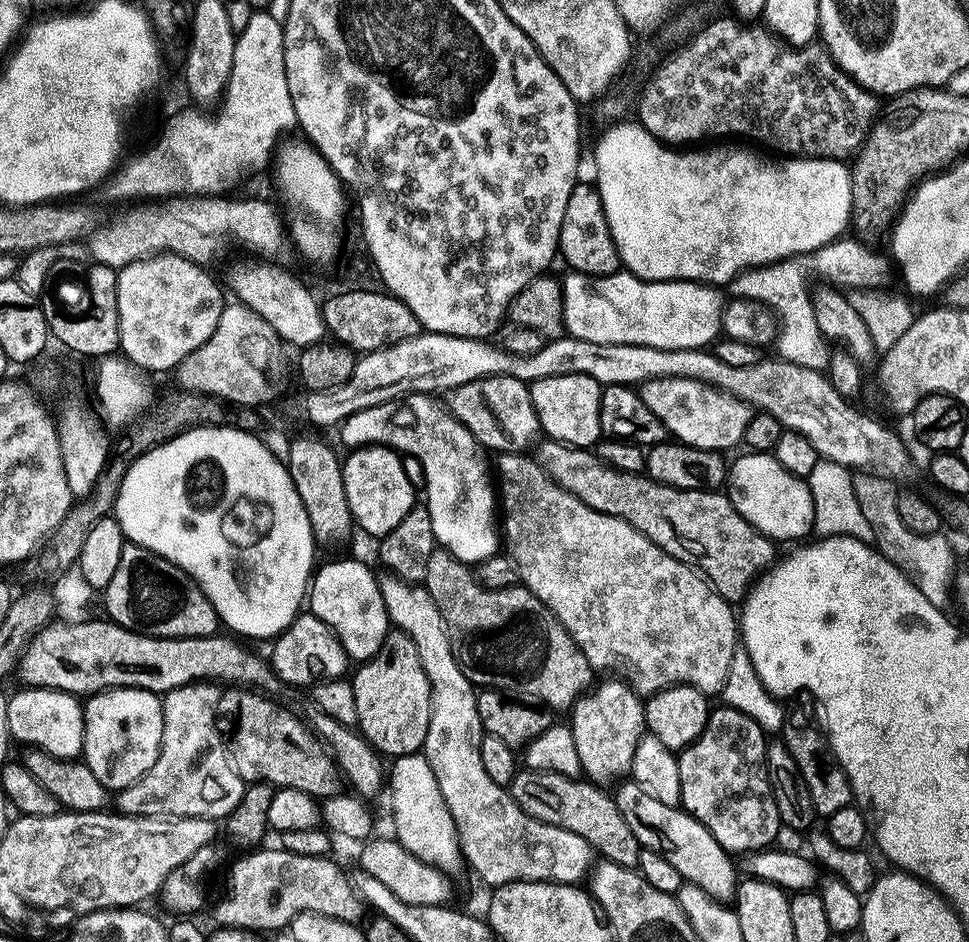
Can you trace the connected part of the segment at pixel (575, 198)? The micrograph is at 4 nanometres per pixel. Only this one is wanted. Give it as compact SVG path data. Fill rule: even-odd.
M577 183L574 194L570 194L570 206L566 206L566 222L562 222L559 255L569 264L573 273L581 276L613 276L621 271L618 246L612 237L610 222L602 202L602 194L595 183Z

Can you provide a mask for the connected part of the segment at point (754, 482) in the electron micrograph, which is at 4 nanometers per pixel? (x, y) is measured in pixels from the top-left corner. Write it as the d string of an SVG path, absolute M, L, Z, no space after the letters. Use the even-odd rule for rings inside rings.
M752 452L747 455L738 457L736 461L733 459L728 469L726 495L734 510L738 510L738 514L742 514L742 518L746 518L746 522L750 522L754 530L761 532L770 541L804 539L807 541L809 539L807 536L813 535L815 526L814 495L809 488L809 481L790 474L790 470L786 470L786 466L782 466L775 455L766 452Z

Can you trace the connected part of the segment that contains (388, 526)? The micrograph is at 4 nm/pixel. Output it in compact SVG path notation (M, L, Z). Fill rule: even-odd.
M357 448L351 453L349 460L343 461L344 481L346 482L346 498L350 498L350 510L355 527L360 528L368 536L383 538L389 536L394 530L398 530L400 523L410 514L410 510L417 507L418 490L406 478L406 466L404 456L397 452L395 448Z

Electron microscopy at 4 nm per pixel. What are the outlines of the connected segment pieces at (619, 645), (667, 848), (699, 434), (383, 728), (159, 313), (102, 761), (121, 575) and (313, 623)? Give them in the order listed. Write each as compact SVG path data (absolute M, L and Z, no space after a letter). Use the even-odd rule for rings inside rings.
M504 454L499 457L500 476L498 472L498 504L502 509L502 536L506 541L507 555L518 566L523 587L528 588L548 609L552 615L558 617L562 626L574 638L574 642L586 654L593 671L600 670L613 674L631 685L642 698L655 696L664 689L678 685L690 685L704 696L709 698L721 695L730 674L730 668L740 644L740 624L735 609L728 600L722 598L716 589L708 583L703 575L681 560L667 556L660 551L656 543L646 539L634 526L630 526L624 520L613 516L607 516L601 512L595 512L590 506L586 506L576 496L571 496L564 488L559 488L553 480L546 475L535 459L528 454Z
M634 782L621 783L616 790L614 799L618 810L622 810L622 818L626 818L632 836L640 843L641 849L658 850L666 862L678 870L684 884L701 887L718 903L728 906L735 901L736 892L742 883L737 863L721 846L718 838L714 838L714 834L702 826L702 822L684 811L683 807L666 806L663 802L658 802L658 798L650 798L650 794L646 794L646 790Z
M682 377L651 380L639 389L639 393L646 406L658 414L660 421L679 443L703 452L728 454L731 448L741 447L754 415L749 405L730 393L721 392L702 381Z
M399 630L389 631L382 650L361 668L351 683L358 701L358 728L364 739L388 758L423 753L426 734L430 734L432 687L414 638Z
M171 254L134 262L118 272L120 352L145 374L175 373L194 350L214 338L225 307L219 282L201 265Z
M115 688L112 692L99 692L84 704L83 763L94 770L94 778L102 782L109 793L119 794L134 786L158 762L164 733L164 702L155 692L137 688Z
M128 542L122 550L122 563L118 565L118 570L114 573L114 582L103 592L102 600L108 607L107 619L114 624L120 624L123 628L128 628L131 632L141 632L144 636L153 636L161 640L162 638L210 638L221 631L222 621L220 615L214 610L210 598L174 562L146 550L142 546Z
M301 614L271 645L272 656L270 663L272 671L276 673L277 681L293 684L296 688L311 689L317 682L325 680L339 680L347 677L350 661L342 642L316 616Z

